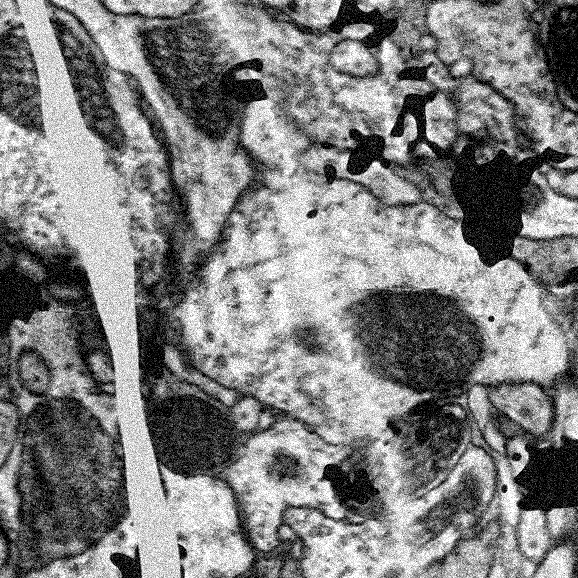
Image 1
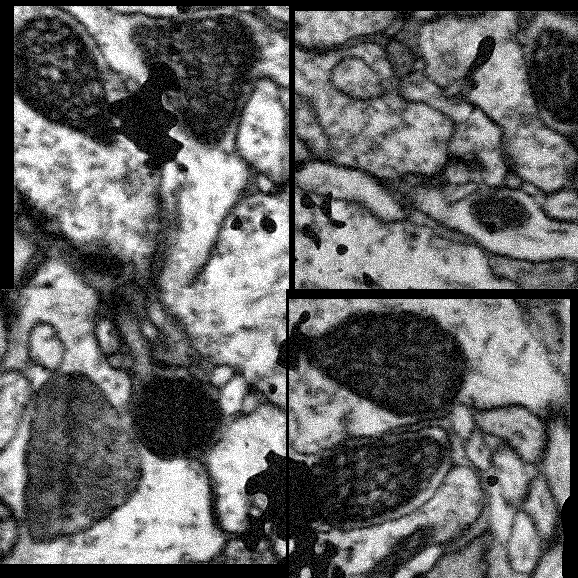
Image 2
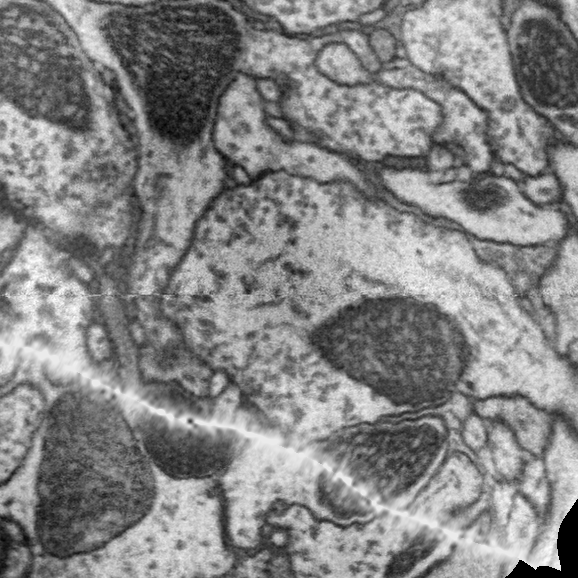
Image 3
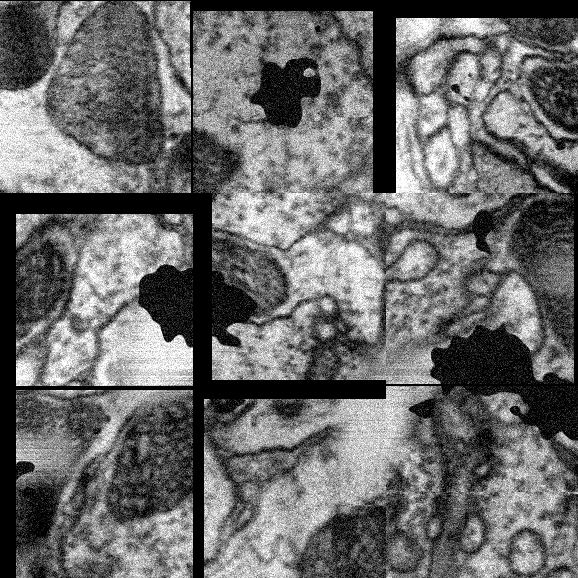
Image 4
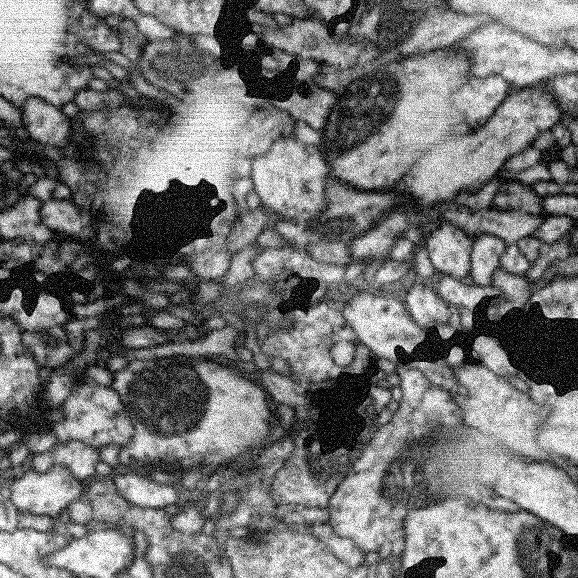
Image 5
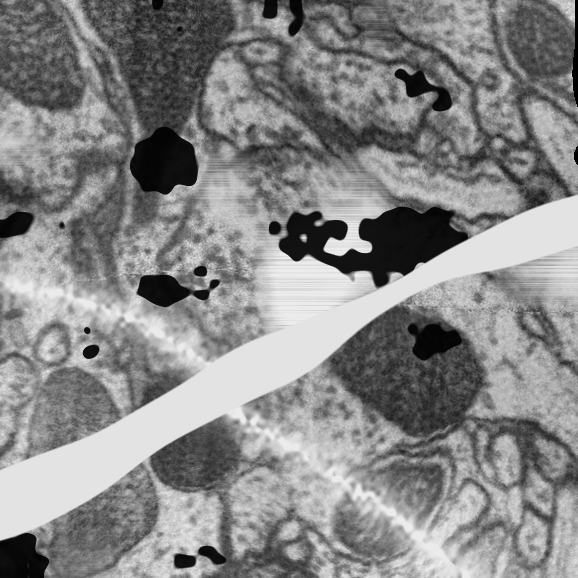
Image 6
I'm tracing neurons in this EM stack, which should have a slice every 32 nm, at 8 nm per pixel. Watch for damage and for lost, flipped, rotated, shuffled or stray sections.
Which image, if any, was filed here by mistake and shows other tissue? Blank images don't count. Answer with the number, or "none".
5

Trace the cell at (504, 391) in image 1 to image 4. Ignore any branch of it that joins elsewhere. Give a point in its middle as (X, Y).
(428, 69)

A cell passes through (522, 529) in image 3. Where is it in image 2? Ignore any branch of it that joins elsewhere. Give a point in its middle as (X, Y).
(524, 550)

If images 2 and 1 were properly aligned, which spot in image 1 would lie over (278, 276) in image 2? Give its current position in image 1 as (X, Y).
(281, 275)

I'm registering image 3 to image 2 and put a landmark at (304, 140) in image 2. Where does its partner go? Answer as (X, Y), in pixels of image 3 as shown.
(289, 125)

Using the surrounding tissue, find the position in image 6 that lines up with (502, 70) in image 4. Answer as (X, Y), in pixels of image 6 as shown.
(472, 456)

